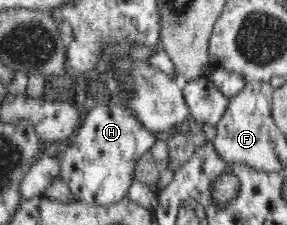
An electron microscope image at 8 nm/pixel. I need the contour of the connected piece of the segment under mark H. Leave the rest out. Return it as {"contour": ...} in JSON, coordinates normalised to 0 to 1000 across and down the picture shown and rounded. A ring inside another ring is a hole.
{"contour":[[[341,462],[265,573],[209,711],[209,782],[275,898],[390,916],[439,880],[467,804],[470,711],[537,649],[547,613],[505,573],[432,462]]]}

